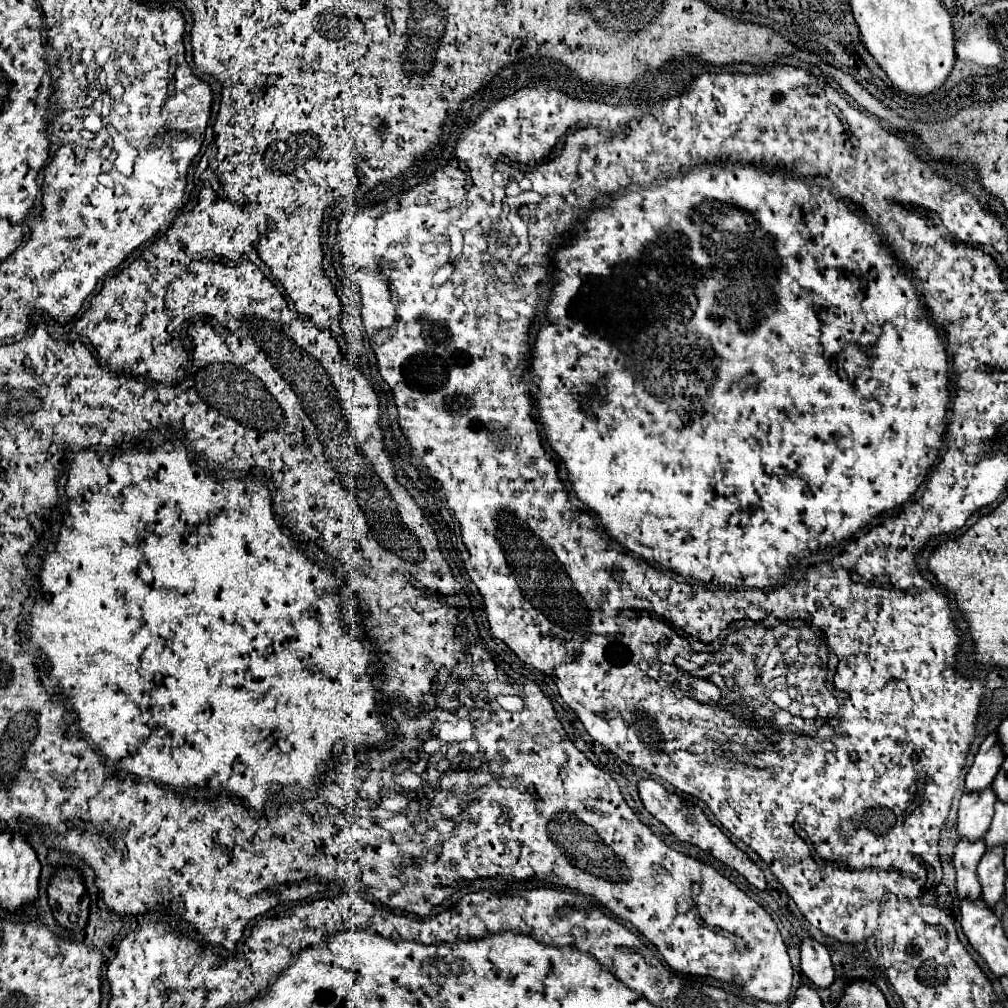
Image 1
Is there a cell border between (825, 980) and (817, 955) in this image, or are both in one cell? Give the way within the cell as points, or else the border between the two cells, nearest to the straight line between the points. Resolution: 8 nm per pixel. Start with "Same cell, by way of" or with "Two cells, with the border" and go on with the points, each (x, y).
Same cell, by way of (819, 967)

